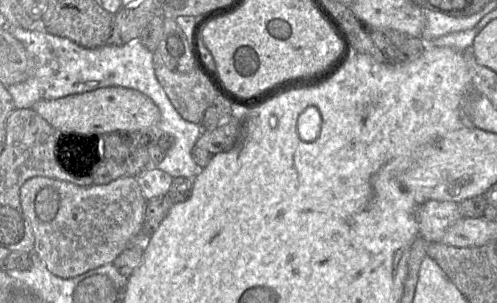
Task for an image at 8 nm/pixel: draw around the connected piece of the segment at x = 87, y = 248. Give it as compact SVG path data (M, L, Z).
M125 175L108 184L92 186L78 186L56 178L35 176L25 181L19 195L22 210L34 235L34 253L52 274L62 279L71 279L89 270L113 264L116 257L143 232L147 200L136 176Z

